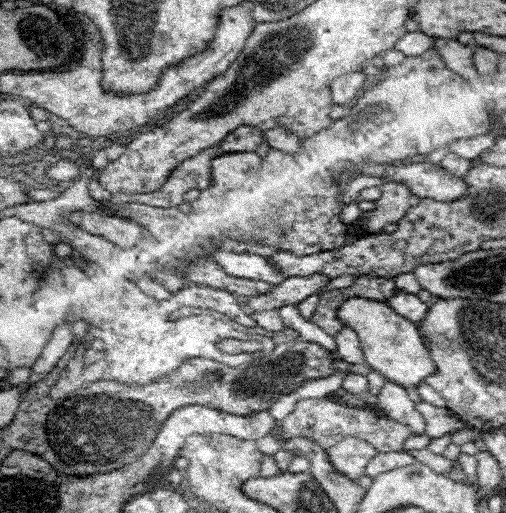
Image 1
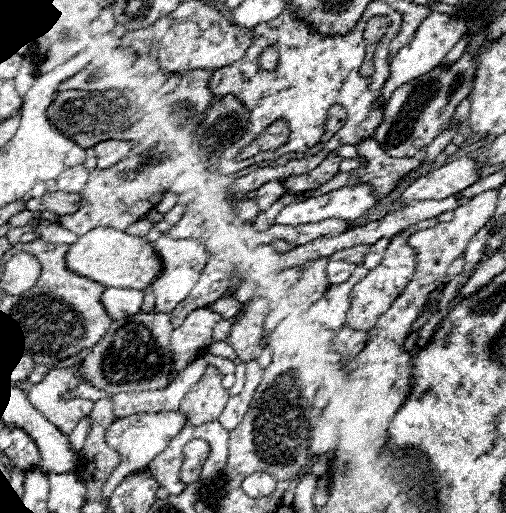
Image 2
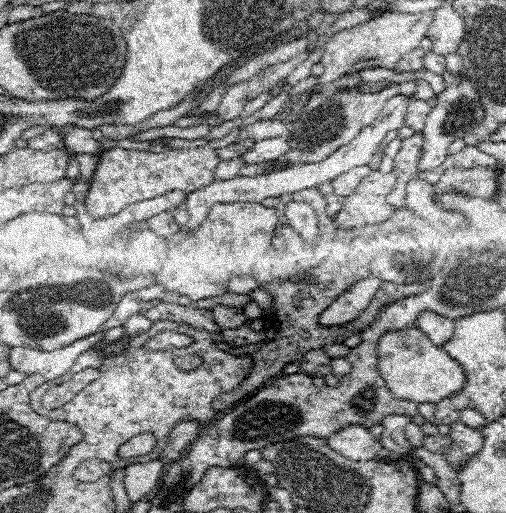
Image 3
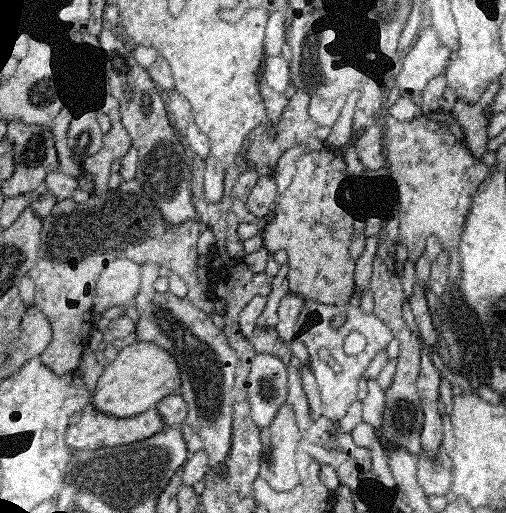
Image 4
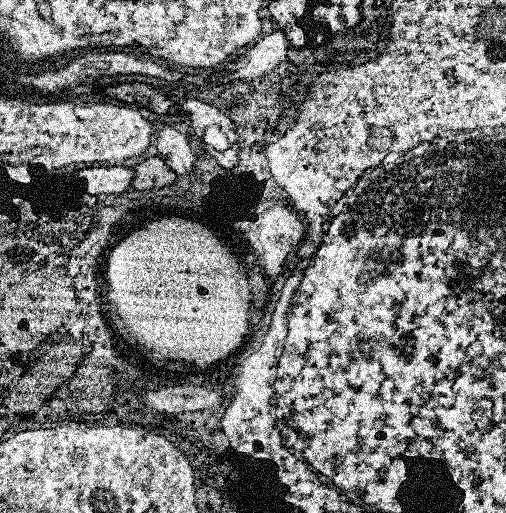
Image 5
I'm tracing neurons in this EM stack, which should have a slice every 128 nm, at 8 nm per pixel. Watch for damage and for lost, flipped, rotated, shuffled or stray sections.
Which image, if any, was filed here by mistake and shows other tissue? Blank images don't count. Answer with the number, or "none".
5

